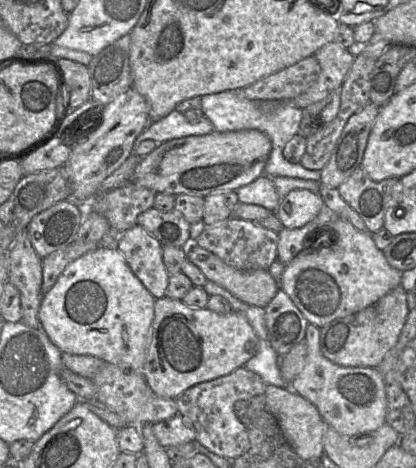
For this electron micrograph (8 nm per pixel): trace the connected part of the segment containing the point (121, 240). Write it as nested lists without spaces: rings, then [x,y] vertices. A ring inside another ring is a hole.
[[[135,225],[118,236],[115,246],[153,297],[165,297],[170,275],[163,262],[161,243],[143,227]]]

